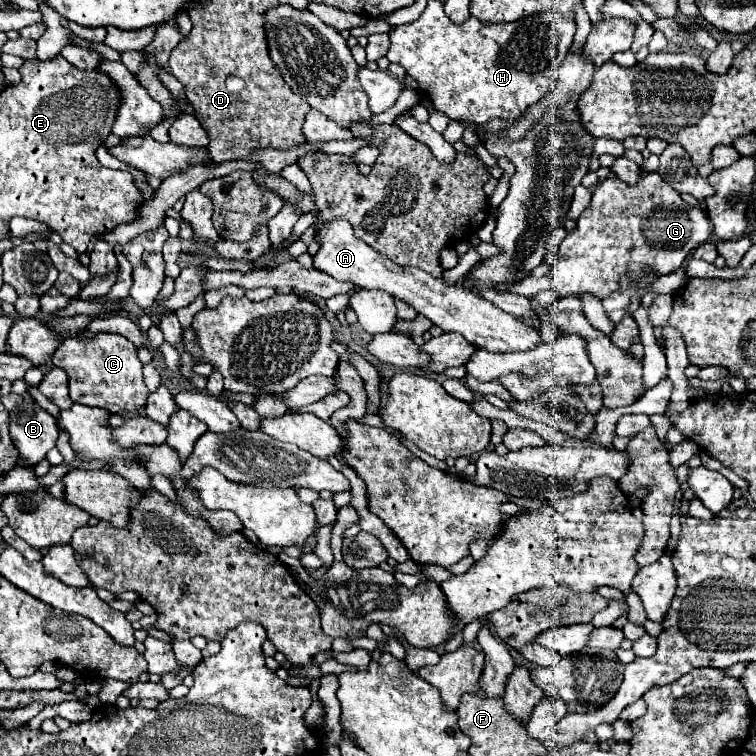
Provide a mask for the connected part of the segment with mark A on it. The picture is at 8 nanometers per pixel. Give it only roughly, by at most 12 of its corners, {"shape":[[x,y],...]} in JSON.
{"shape":[[346,221],[316,223],[314,267],[382,289],[444,331],[494,353],[540,331],[478,293],[400,267]]}

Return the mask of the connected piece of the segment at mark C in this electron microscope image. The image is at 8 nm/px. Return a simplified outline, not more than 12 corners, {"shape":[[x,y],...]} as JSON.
{"shape":[[118,333],[64,339],[52,365],[74,403],[146,405],[136,347]]}

